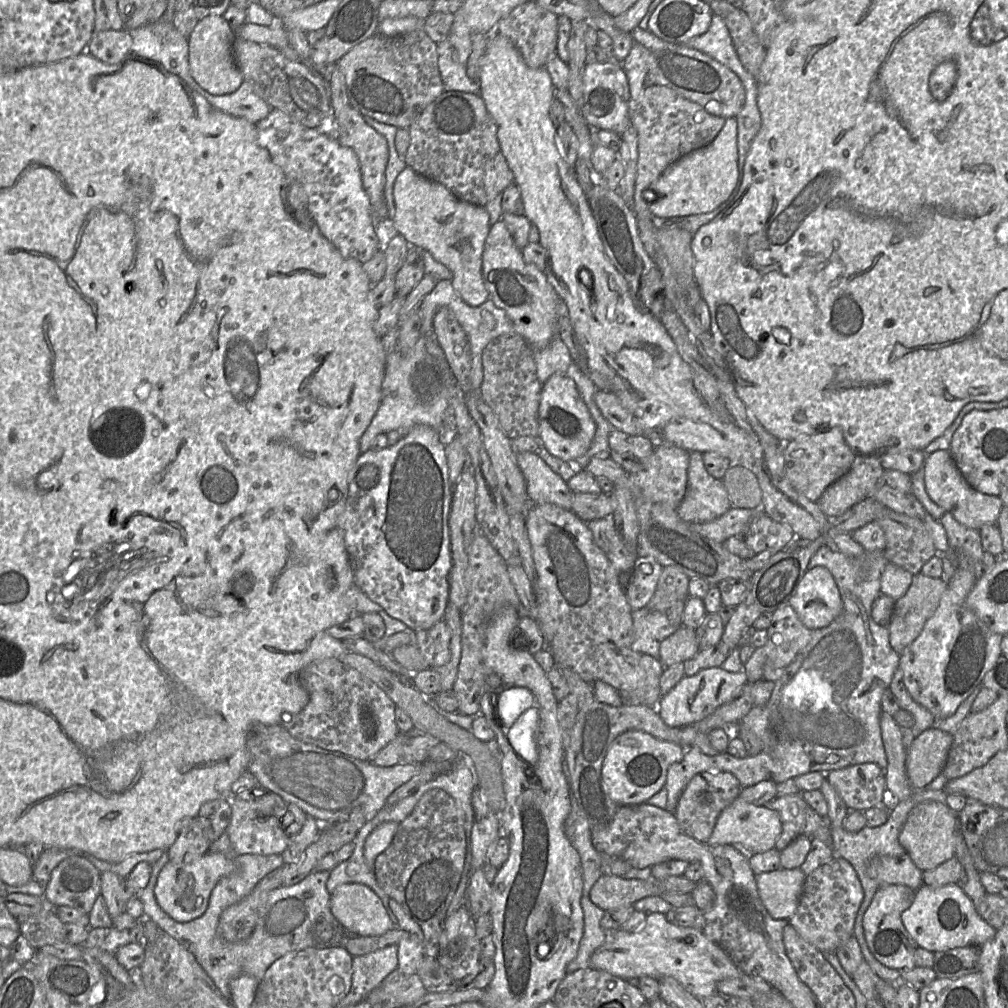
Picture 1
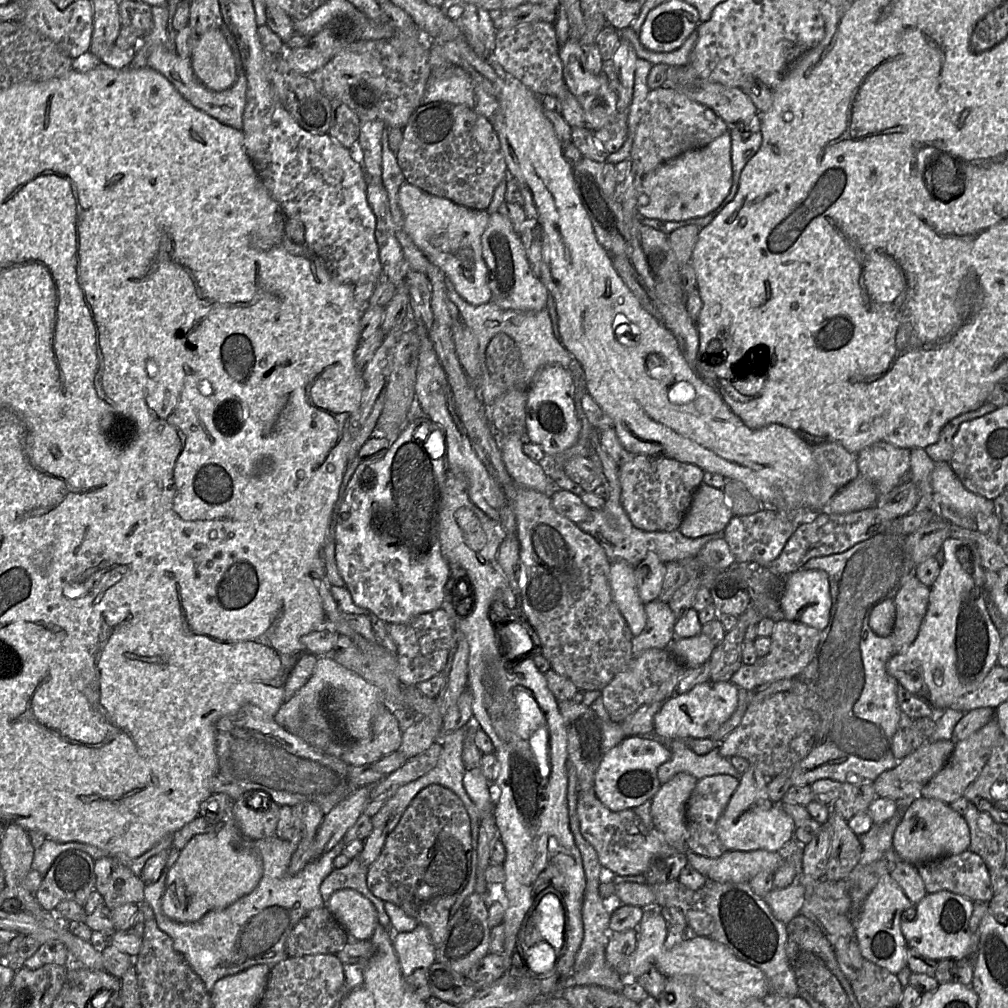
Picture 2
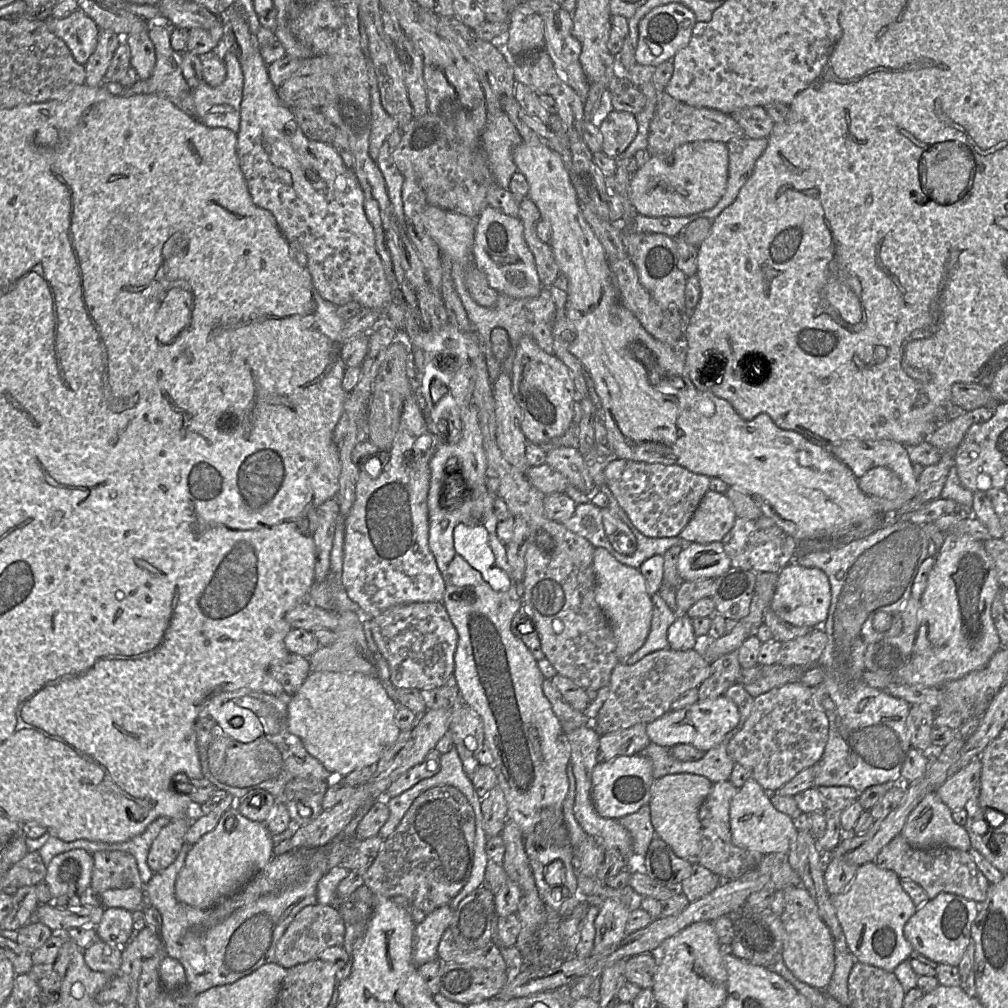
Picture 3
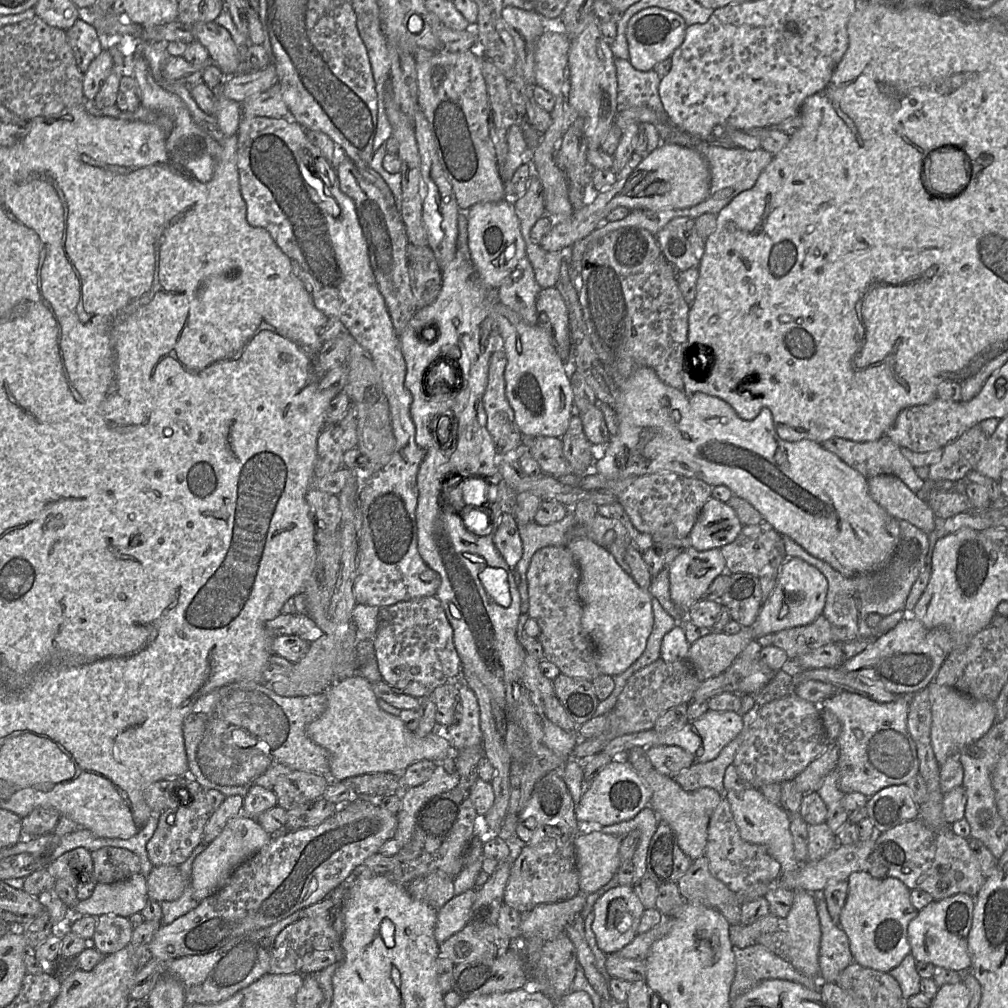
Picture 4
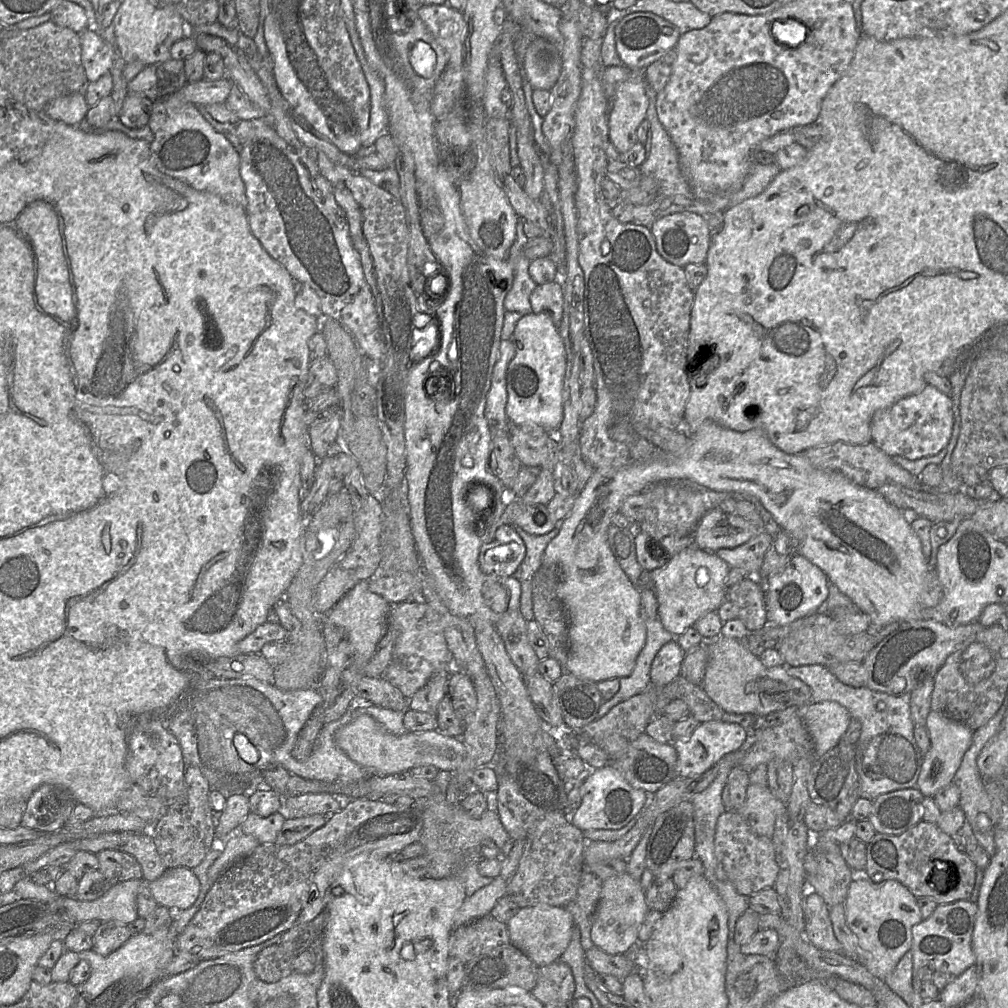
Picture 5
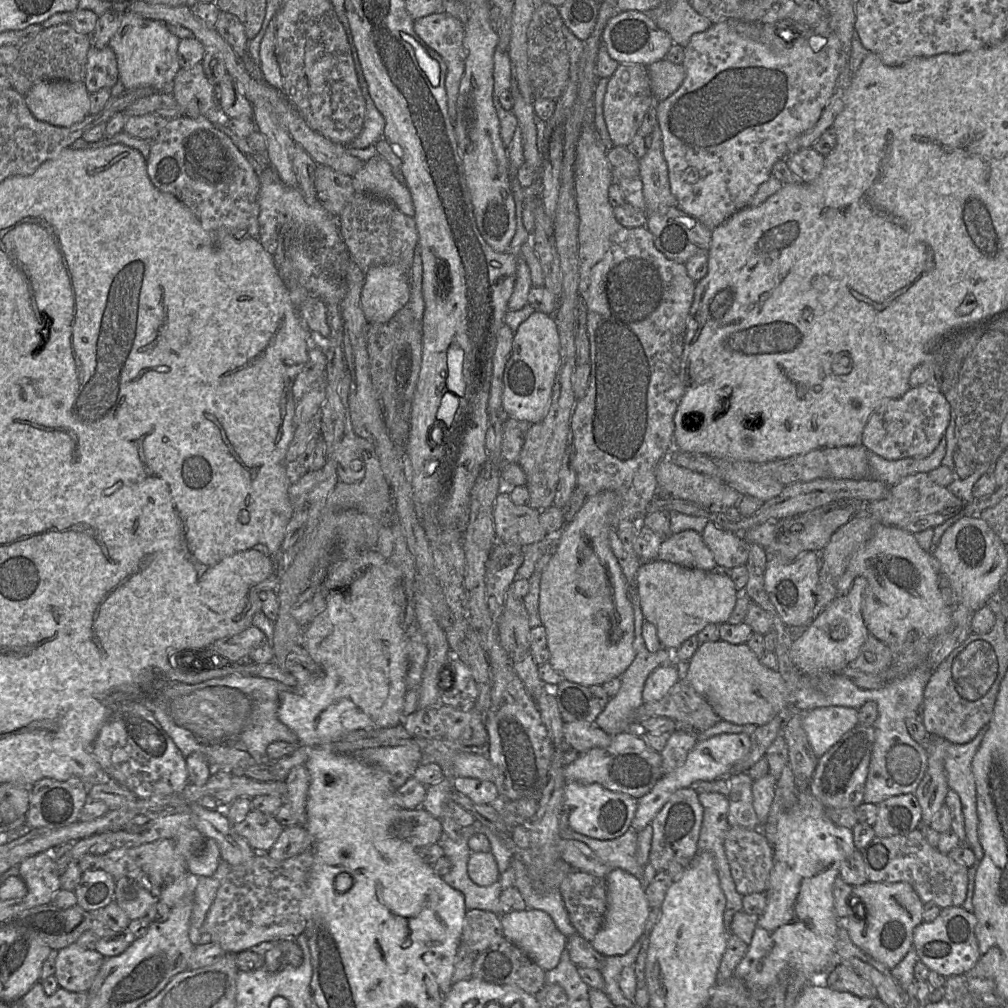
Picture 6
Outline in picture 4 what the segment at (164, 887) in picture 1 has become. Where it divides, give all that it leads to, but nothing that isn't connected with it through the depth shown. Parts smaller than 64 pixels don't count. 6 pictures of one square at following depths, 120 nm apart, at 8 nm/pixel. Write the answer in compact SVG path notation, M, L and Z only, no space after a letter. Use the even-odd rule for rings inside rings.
M242 813L230 819L222 832L193 861L190 886L194 898L201 902L217 892L226 884L233 871L241 863L261 850L271 839L272 836L263 829L255 818Z

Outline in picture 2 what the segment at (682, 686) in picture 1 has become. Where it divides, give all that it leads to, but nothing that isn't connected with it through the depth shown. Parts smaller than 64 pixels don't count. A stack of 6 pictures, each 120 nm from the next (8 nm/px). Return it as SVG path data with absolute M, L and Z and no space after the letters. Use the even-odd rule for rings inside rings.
M731 681L697 684L682 694L673 694L653 718L653 732L672 739L710 738L735 712L738 704L738 687Z

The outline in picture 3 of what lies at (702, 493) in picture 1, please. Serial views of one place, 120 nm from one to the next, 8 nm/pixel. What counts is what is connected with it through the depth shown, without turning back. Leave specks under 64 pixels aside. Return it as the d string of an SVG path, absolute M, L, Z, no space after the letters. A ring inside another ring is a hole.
M709 489L679 535L690 543L720 542L732 529L736 518L726 493Z

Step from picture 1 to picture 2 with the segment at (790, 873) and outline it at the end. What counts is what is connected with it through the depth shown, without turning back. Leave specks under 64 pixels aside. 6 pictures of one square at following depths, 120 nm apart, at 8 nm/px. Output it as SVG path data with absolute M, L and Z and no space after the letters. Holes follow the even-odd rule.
M794 881L785 888L773 888L765 897L773 915L785 924L800 914L804 903L806 888Z

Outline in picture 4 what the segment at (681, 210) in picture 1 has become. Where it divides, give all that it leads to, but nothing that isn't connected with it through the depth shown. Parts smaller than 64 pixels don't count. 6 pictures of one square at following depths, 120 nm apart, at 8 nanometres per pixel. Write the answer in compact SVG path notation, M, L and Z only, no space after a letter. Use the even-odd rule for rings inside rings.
M661 144L649 153L634 170L618 175L617 182L600 193L593 192L589 204L564 221L554 222L539 246L547 252L565 252L577 241L588 237L607 215L618 207L629 210L679 210L691 208L703 202L709 195L710 171L706 160L696 150L675 144Z

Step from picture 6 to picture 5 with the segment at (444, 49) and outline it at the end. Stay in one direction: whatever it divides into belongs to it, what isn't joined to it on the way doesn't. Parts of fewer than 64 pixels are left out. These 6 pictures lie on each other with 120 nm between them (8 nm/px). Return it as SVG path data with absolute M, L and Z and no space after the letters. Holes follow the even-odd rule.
M449 4L421 6L419 18L449 55L448 66L464 68L467 25L463 12Z

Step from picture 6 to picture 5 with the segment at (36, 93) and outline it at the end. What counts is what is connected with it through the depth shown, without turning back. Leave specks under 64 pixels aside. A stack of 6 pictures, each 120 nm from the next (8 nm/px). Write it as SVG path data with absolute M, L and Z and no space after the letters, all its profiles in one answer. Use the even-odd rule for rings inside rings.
M73 93L49 102L44 108L44 113L56 121L76 126L86 116L88 107L83 94Z

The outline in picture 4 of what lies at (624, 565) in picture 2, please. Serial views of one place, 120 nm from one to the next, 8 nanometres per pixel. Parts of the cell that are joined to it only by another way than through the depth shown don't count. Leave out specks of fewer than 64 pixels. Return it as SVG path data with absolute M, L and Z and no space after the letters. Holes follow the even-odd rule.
M572 538L566 547L580 570L577 593L582 604L582 628L595 646L601 674L616 676L645 650L653 627L652 596L637 585L610 552L589 538Z

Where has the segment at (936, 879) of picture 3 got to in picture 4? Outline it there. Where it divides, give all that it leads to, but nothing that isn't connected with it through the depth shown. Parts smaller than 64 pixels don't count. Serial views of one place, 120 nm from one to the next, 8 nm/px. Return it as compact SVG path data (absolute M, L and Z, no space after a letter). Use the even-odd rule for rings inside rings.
M918 819L904 822L891 830L877 835L873 852L870 854L868 872L879 879L887 877L897 878L909 890L921 889L929 893L935 901L959 893L976 897L986 879L980 870L975 855L969 848L968 839L954 834L951 826L942 829L931 829Z

